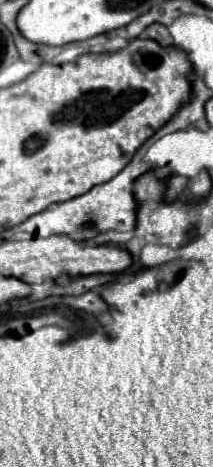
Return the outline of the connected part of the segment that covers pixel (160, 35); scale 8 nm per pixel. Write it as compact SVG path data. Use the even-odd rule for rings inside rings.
M158 23L150 25L150 27L144 31L144 35L146 35L148 39L156 41L156 43L162 45L162 47L172 47L172 45L174 45L174 39L172 39L172 35L168 33L168 27L164 27L164 25L158 25Z

